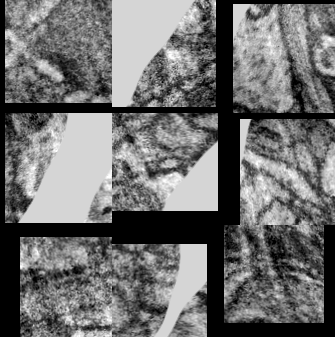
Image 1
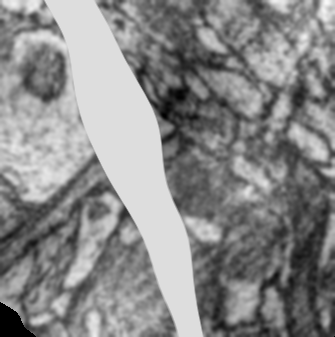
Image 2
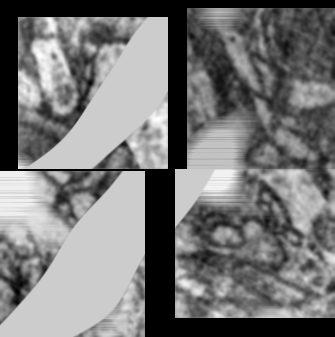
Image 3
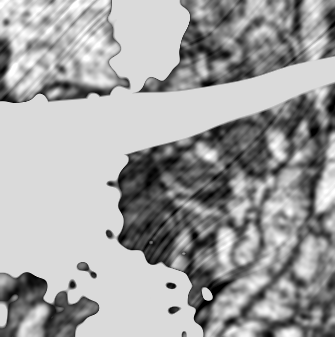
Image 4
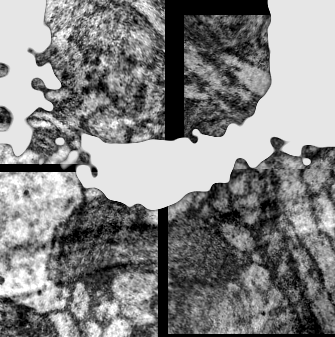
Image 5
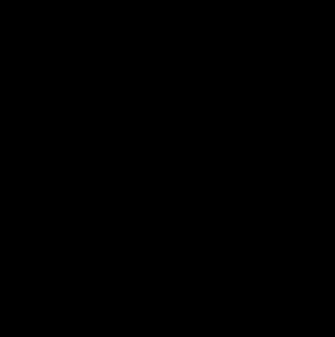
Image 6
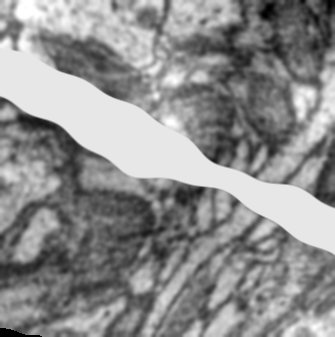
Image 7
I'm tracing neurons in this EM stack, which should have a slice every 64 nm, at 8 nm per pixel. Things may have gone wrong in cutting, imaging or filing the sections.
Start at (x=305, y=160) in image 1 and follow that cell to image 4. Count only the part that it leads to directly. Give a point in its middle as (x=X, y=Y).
(x=289, y=334)

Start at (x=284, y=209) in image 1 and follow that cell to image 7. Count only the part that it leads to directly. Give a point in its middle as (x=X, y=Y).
(x=223, y=198)

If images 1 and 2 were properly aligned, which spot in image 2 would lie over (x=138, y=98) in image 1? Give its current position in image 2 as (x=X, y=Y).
(x=162, y=105)

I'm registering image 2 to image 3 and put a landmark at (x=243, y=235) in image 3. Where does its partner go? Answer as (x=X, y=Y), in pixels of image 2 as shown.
(x=183, y=86)

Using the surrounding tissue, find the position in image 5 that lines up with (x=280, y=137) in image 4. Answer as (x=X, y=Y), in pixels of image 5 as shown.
(x=159, y=65)

